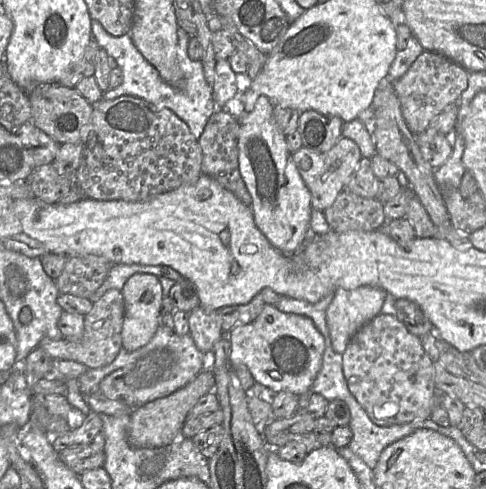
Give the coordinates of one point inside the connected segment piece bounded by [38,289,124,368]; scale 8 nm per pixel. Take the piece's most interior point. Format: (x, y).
(101, 341)

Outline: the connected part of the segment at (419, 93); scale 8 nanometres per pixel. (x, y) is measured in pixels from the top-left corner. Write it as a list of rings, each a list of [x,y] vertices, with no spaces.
[[[424,50],[407,72],[394,81],[394,89],[409,130],[413,134],[422,133],[446,106],[458,103],[467,88],[468,76],[469,72],[460,64],[439,53]]]

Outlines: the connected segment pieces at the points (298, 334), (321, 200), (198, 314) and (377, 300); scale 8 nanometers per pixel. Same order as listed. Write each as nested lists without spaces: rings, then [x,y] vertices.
[[[265,303],[263,310],[255,320],[235,326],[229,335],[231,363],[246,365],[256,382],[276,393],[289,391],[299,396],[312,388],[322,366],[325,342],[323,335],[309,317],[282,312],[275,306]]]
[[[342,137],[327,152],[316,152],[305,146],[293,153],[293,160],[311,193],[312,208],[323,211],[329,208],[338,194],[346,188],[362,155],[358,145],[351,139]]]
[[[199,306],[189,317],[190,335],[203,353],[213,351],[216,342],[223,336],[222,319],[219,311],[206,311]]]
[[[377,287],[338,288],[326,311],[334,351],[343,354],[354,334],[381,313],[386,292]]]

